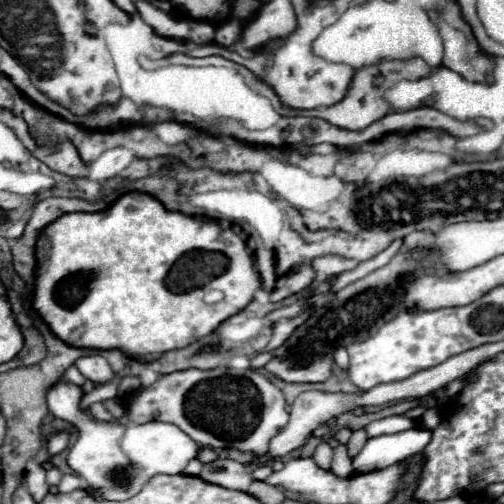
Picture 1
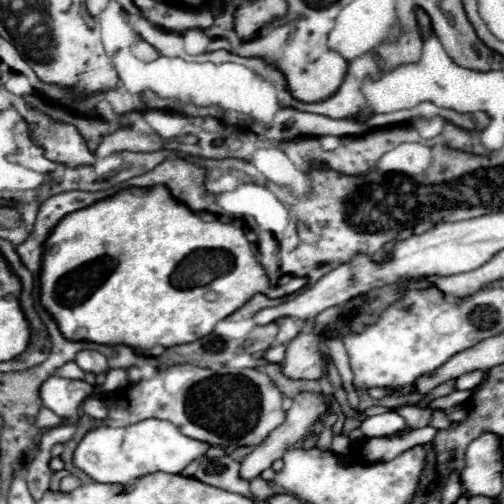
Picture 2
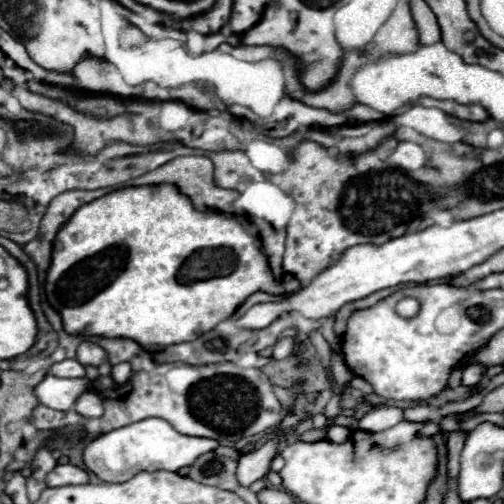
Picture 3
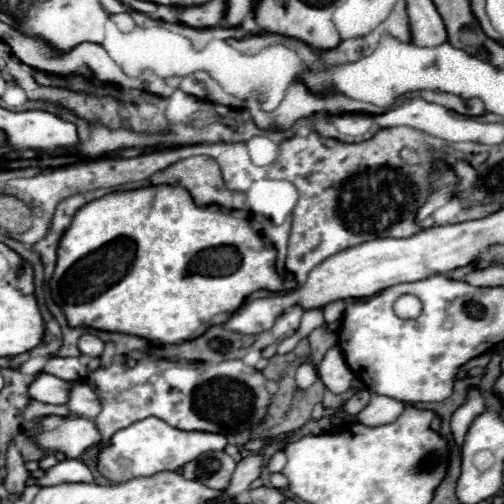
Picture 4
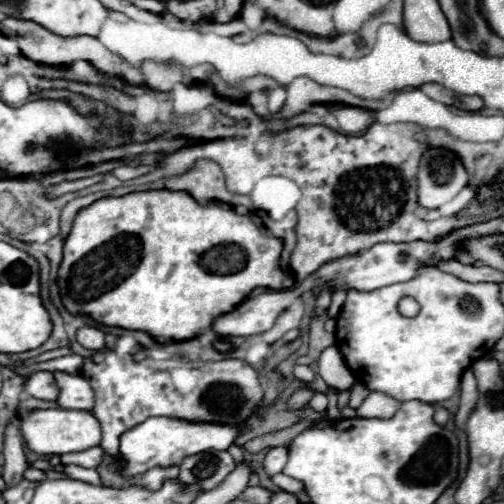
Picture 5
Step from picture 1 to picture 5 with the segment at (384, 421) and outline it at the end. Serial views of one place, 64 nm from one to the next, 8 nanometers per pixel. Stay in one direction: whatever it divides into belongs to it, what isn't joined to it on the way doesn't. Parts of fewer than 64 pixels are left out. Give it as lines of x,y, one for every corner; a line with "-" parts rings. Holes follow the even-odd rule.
370,392
366,400
356,410
360,418
372,418
372,416
394,416
396,408
400,408
400,402
392,400
390,396
384,396
380,392

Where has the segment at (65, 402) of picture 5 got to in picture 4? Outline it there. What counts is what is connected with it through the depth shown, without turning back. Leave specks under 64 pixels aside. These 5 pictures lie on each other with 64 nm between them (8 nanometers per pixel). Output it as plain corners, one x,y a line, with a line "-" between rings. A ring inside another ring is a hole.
84,380
72,384
72,388
68,390
66,406
70,408
72,414
88,416
88,418
96,418
98,412
100,412
98,396
96,396
96,392

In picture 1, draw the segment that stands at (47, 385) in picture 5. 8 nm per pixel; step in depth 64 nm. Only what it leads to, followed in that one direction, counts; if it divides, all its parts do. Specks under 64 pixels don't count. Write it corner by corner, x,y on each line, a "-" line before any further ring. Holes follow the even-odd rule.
60,378
46,392
48,410
74,424
80,432
76,444
70,448
68,466
86,480
86,490
106,498
106,500
128,500
156,474
182,474
186,464
198,456
200,446
168,422
146,422
120,426
118,422
96,422
86,412
80,410
80,400
84,392
80,386

